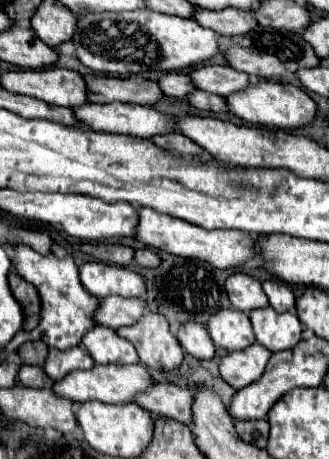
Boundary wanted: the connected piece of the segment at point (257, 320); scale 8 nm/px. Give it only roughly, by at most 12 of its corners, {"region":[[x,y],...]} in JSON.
{"region":[[251,311],[255,339],[271,353],[293,349],[303,325],[295,313]]}

